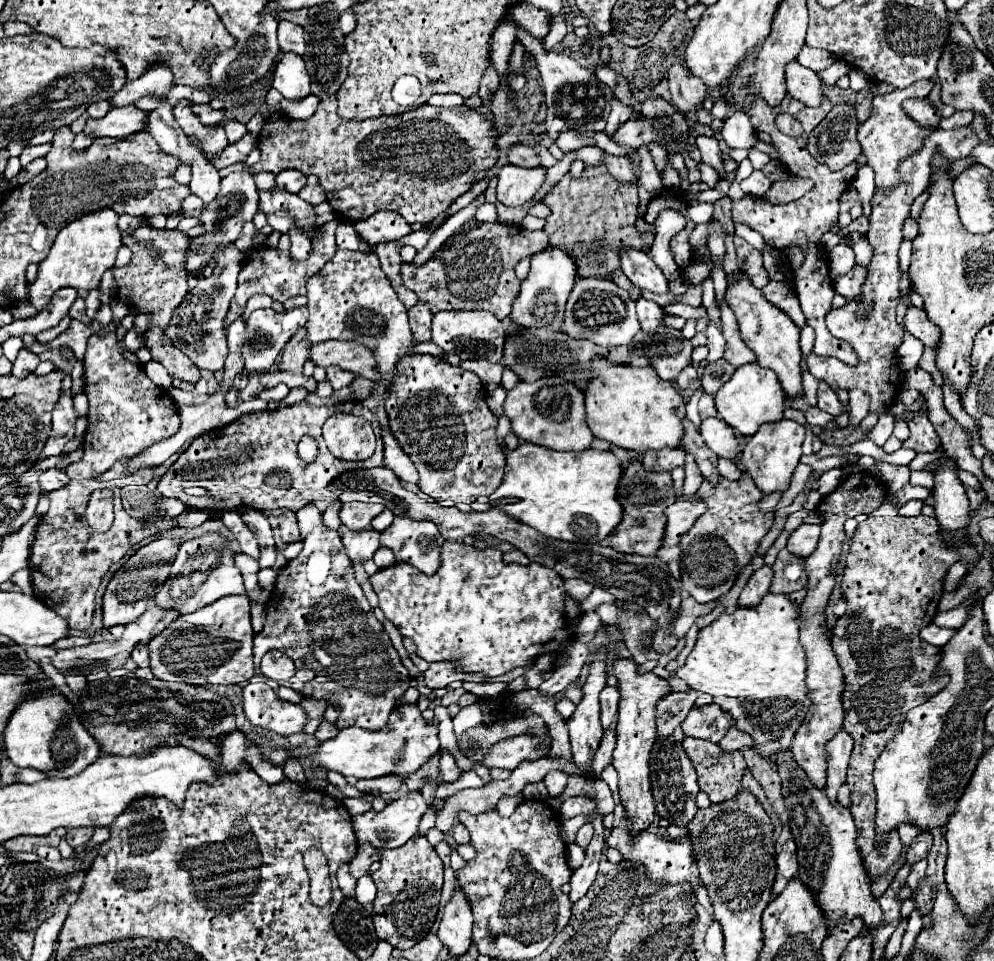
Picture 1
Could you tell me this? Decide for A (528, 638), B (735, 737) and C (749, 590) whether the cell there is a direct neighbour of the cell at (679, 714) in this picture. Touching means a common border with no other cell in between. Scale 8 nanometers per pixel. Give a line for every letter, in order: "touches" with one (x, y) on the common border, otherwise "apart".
A: apart
B: apart
C: apart

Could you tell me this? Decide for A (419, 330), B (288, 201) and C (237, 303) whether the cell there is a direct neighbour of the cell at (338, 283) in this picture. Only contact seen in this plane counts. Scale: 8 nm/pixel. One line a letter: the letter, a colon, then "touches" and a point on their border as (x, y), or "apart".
A: touches (409, 327)
B: apart
C: touches (317, 271)

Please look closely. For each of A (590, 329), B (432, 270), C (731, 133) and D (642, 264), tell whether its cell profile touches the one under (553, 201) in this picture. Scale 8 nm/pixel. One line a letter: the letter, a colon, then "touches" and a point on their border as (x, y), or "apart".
A: touches (594, 276)
B: touches (547, 236)
C: apart
D: touches (629, 246)

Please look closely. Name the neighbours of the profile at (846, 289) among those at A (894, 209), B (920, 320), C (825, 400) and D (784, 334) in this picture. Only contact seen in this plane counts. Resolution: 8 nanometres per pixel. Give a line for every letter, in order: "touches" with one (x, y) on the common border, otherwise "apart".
A: touches (861, 289)
B: apart
C: apart
D: apart

